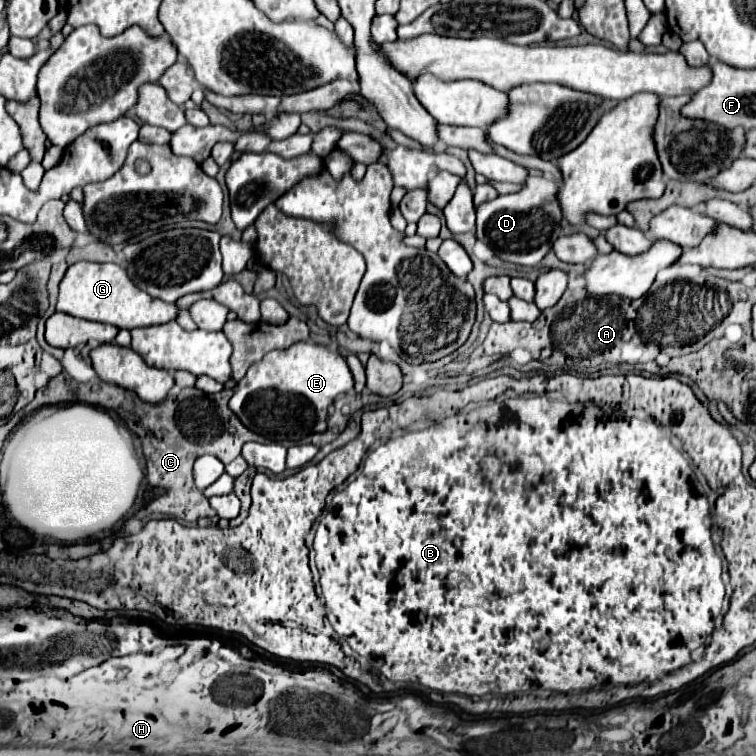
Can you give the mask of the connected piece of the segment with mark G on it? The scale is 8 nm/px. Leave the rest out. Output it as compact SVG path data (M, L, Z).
M76 262L68 268L64 280L60 282L60 296L58 296L56 310L84 320L112 324L116 328L126 328L126 330L166 324L178 318L178 306L170 306L168 302L150 298L146 292L134 286L124 266L96 264L96 262Z

